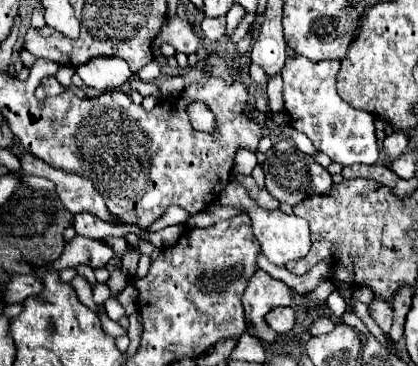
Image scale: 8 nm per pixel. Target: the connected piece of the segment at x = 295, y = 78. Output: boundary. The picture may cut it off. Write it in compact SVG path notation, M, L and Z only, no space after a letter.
M287 56L283 66L283 100L289 114L289 124L303 132L313 146L327 154L333 162L341 166L353 164L377 164L379 148L375 138L375 116L357 110L339 98L335 88L335 76L339 72L339 62L311 62L303 56Z

